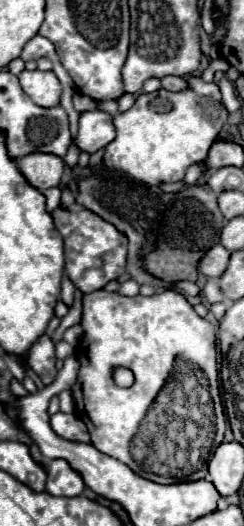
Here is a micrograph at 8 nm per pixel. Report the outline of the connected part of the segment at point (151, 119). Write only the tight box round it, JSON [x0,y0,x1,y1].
[104,76,228,184]

